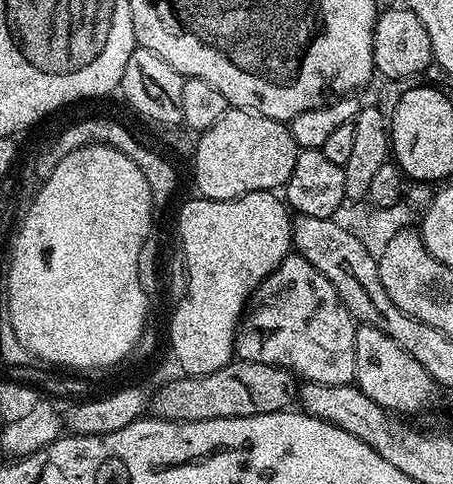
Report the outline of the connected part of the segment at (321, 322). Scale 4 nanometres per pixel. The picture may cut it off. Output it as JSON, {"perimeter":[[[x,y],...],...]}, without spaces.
{"perimeter":[[[288,254],[269,277],[260,281],[249,303],[249,314],[242,320],[237,336],[239,359],[284,367],[308,383],[354,384],[356,320],[345,309],[329,277],[317,273],[303,255]]]}

